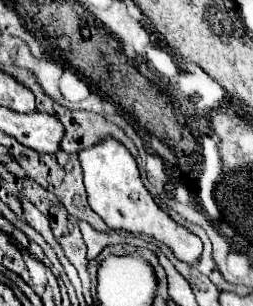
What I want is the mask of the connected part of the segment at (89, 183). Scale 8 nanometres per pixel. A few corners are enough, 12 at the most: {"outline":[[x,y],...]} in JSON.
{"outline":[[113,139],[79,153],[91,209],[197,265],[203,243],[163,213]]}

